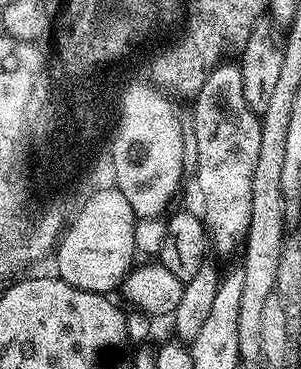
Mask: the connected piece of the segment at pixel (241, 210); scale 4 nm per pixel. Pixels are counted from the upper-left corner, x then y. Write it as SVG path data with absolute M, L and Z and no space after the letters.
M222 62L211 70L193 97L194 133L198 164L192 168L202 199L200 215L206 227L209 247L218 256L230 256L246 243L248 222L252 222L252 173L260 155L259 113L253 112L244 98L242 69L237 63Z

